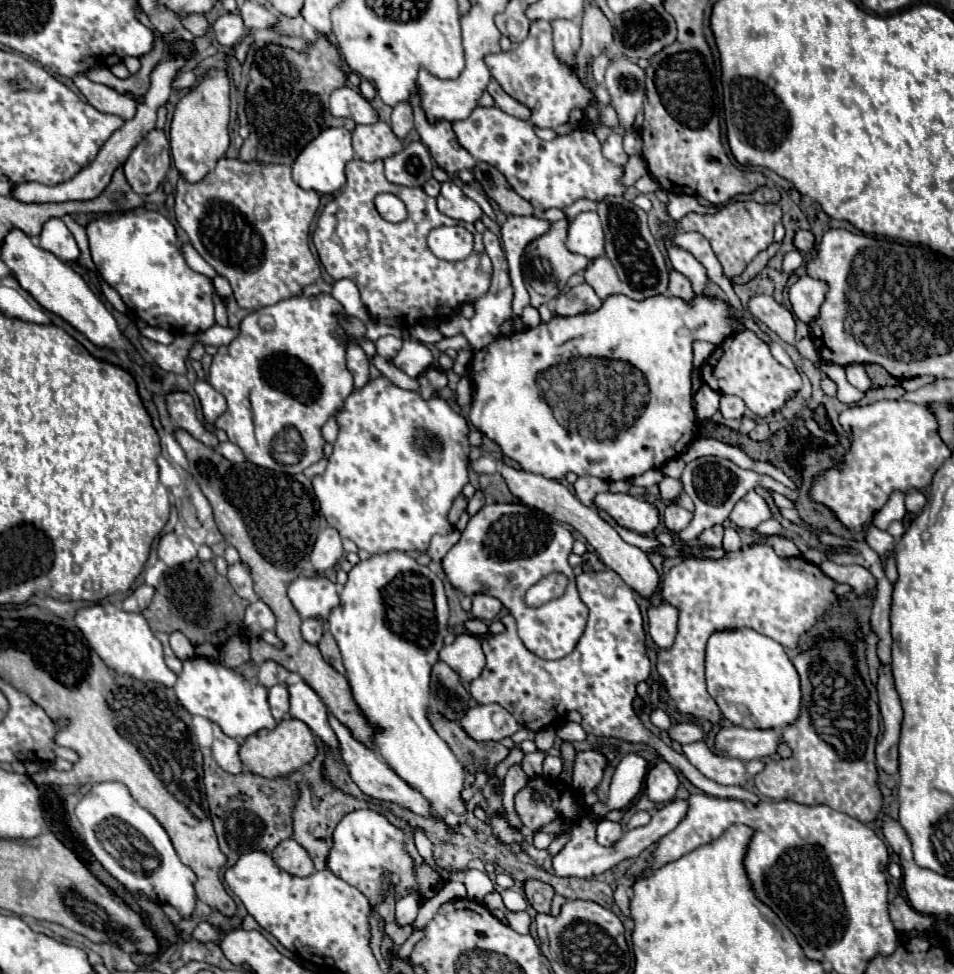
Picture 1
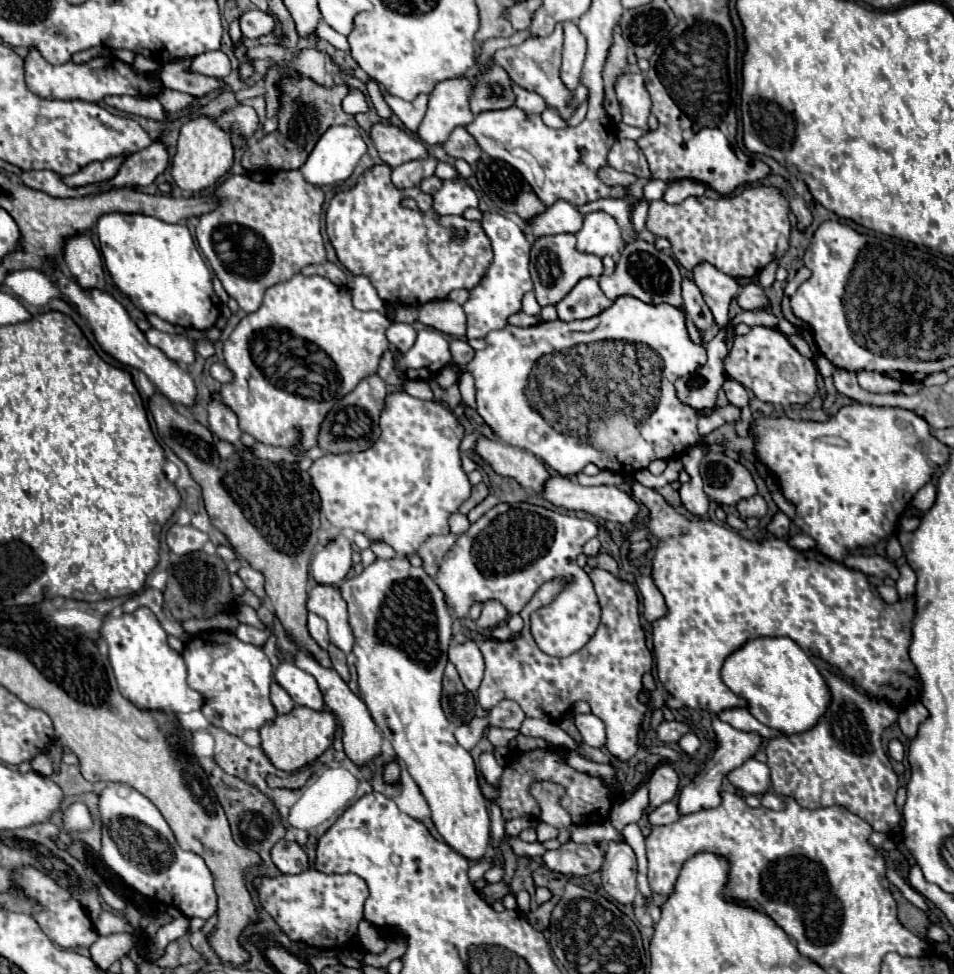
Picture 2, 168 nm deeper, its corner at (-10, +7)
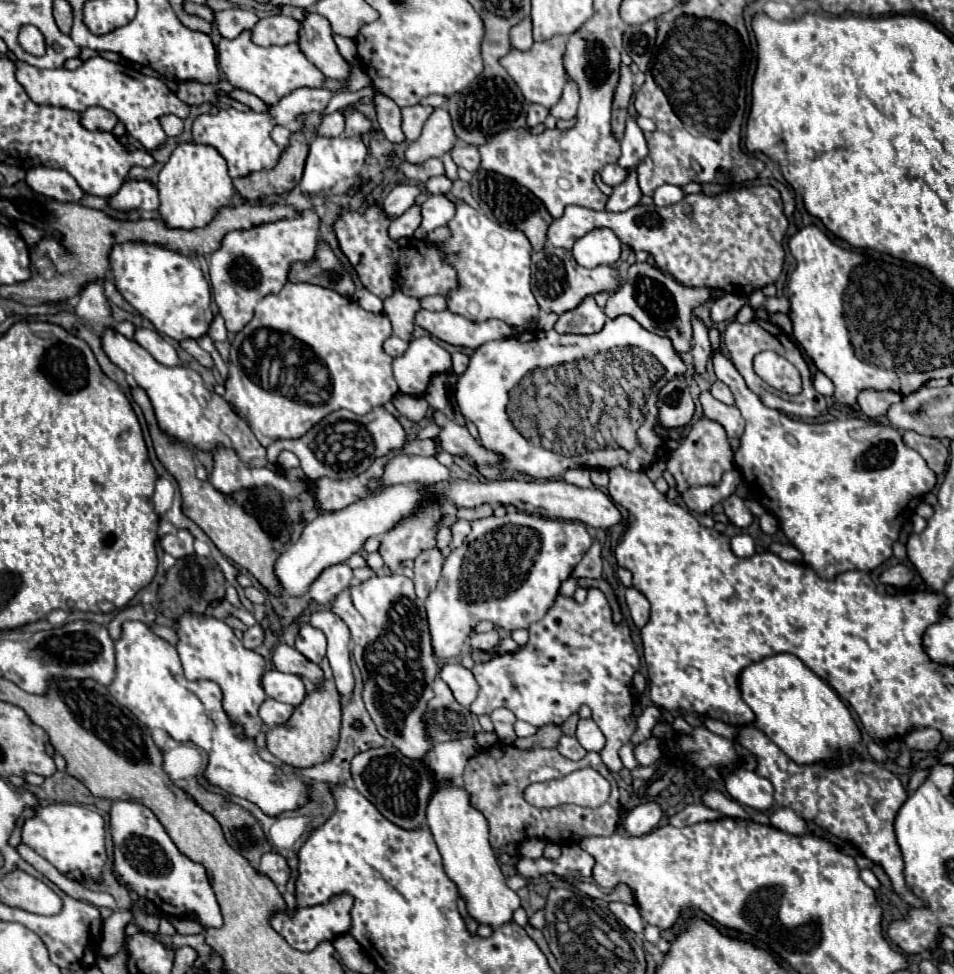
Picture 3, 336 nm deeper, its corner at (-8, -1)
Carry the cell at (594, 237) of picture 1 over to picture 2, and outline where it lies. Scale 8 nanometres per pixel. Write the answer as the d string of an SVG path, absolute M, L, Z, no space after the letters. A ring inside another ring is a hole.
M588 213L584 215L582 229L576 233L578 239L578 251L592 253L598 257L604 255L616 255L622 247L622 231L618 229L618 223L608 213Z

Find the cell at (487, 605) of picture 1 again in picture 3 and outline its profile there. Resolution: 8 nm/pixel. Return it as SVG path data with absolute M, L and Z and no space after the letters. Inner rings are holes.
M490 631L490 633L474 633L470 637L470 649L480 649L480 651L492 651L496 645L500 643L498 631Z

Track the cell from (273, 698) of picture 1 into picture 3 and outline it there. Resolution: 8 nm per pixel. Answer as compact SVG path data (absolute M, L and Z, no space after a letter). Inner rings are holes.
M266 699L260 707L260 719L272 729L276 725L282 725L290 719L294 707L292 705L286 705L286 703L280 703L280 701L274 701L274 699Z

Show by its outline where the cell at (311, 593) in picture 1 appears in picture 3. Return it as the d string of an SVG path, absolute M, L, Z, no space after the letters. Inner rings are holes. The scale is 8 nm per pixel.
M318 611L310 615L310 625L320 629L328 639L328 661L334 673L334 683L340 699L348 699L354 691L354 673L350 665L350 629L332 611Z

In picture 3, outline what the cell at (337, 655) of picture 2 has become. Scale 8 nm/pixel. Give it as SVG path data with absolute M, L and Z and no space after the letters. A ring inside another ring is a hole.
M324 659L320 663L320 669L324 671L324 679L320 687L314 687L312 693L306 693L304 701L294 709L294 715L288 723L278 725L268 731L266 737L266 749L280 759L282 763L300 769L300 767L314 767L324 761L328 761L338 745L340 735L340 697L336 691L336 685L332 681L332 669L328 661Z

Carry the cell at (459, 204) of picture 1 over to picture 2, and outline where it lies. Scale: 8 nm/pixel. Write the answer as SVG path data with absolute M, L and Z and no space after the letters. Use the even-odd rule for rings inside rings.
M464 177L444 181L442 189L434 193L434 209L440 215L462 215L470 207L478 207L478 195Z

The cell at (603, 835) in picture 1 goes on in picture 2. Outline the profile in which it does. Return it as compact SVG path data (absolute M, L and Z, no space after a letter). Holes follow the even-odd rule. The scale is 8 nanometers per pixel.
M610 841L602 865L602 887L620 903L636 901L636 857L626 841Z

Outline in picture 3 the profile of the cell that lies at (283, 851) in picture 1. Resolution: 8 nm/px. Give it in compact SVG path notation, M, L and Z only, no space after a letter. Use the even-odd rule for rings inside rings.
M274 851L264 853L264 857L260 859L260 865L256 867L258 873L270 877L276 885L286 885L288 877L290 877L290 867L286 865L286 859Z

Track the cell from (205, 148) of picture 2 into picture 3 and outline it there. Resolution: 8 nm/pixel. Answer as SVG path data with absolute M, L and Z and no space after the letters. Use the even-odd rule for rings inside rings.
M178 145L170 155L168 163L162 167L156 187L160 191L158 213L164 225L170 229L192 231L204 227L208 225L208 221L212 221L212 217L216 217L222 207L232 207L236 199L226 161L216 149L208 145Z

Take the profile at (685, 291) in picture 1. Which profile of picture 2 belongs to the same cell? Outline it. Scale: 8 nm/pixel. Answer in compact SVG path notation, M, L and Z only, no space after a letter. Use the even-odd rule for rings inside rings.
M688 277L682 281L682 299L682 309L686 311L686 315L696 323L700 331L706 331L712 325L712 313L702 299L702 291Z

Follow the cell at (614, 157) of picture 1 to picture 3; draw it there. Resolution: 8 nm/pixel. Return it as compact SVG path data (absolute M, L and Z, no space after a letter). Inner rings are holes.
M606 165L600 175L602 175L602 181L604 181L606 185L616 187L616 185L620 185L620 183L624 181L624 177L628 175L628 171L622 169L622 167L618 167L618 165Z

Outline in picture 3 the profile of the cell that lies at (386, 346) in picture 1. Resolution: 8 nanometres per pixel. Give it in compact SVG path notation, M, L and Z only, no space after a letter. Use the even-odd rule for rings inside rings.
M388 337L386 341L384 341L384 351L390 355L390 357L400 357L404 351L408 349L408 343L406 341L402 341L400 337Z

